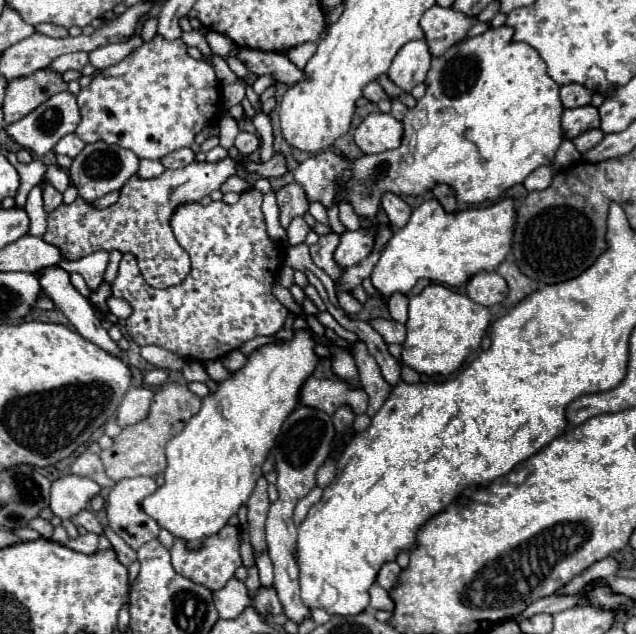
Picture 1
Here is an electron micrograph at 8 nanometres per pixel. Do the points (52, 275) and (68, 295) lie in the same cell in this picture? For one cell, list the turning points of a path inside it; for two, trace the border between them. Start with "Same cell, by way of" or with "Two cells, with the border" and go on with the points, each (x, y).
Same cell, by way of (66, 295)

